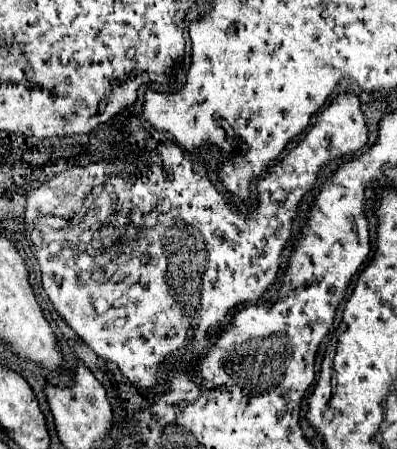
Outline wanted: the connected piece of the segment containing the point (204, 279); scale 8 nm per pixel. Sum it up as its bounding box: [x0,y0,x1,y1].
[31,93,367,389]

